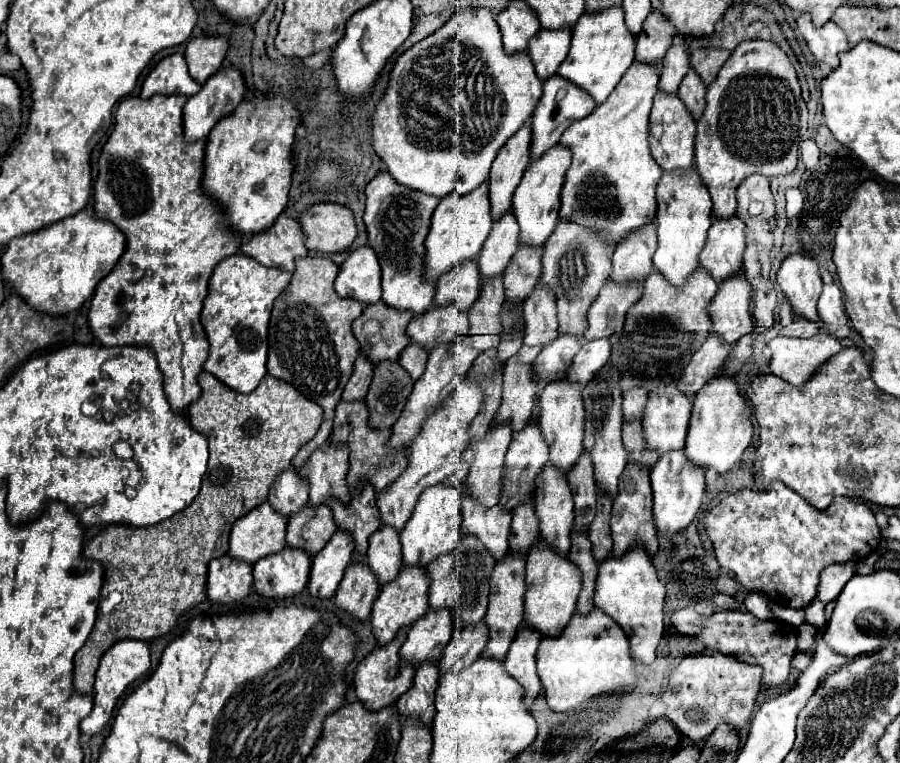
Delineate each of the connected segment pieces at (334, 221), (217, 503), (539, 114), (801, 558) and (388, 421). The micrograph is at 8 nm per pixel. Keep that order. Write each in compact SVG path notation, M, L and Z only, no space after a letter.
M314 203L300 213L298 223L306 231L304 245L326 255L348 249L358 231L352 211L338 203Z
M202 371L198 375L198 385L202 393L194 403L188 405L188 417L192 427L208 437L210 461L208 473L202 479L202 489L196 499L184 511L150 527L108 525L84 549L84 557L98 559L102 565L106 565L106 579L100 599L104 601L112 591L118 591L122 595L122 601L110 613L98 611L98 619L88 641L74 657L74 687L80 693L92 693L98 661L104 651L114 645L116 639L132 637L140 641L150 641L154 637L166 635L176 625L178 615L206 599L208 563L210 559L228 551L228 539L234 521L266 501L268 489L276 475L290 467L292 457L298 453L298 449L304 447L320 429L322 407L300 395L290 383L280 381L272 375L266 375L260 385L248 395L232 391L208 371Z
M552 75L550 79L544 81L544 91L542 97L538 101L538 107L534 109L532 115L532 161L538 159L538 155L544 155L544 151L548 151L550 147L554 147L562 133L576 121L576 119L584 119L586 115L590 115L596 109L596 101L582 91L580 87L574 87L574 83L570 83L568 79L562 79L560 75Z
M774 481L770 489L740 489L728 495L720 505L712 507L704 519L704 529L712 541L716 559L722 569L728 569L736 575L736 581L746 591L756 591L768 597L772 603L782 603L784 607L804 609L812 603L818 589L820 571L832 563L862 561L874 553L880 545L880 529L874 521L872 509L858 499L838 497L830 503L828 509L820 511L812 507L802 495L788 489L784 483Z
M396 359L380 361L374 369L374 377L366 395L370 427L390 429L398 421L412 387L412 377Z

